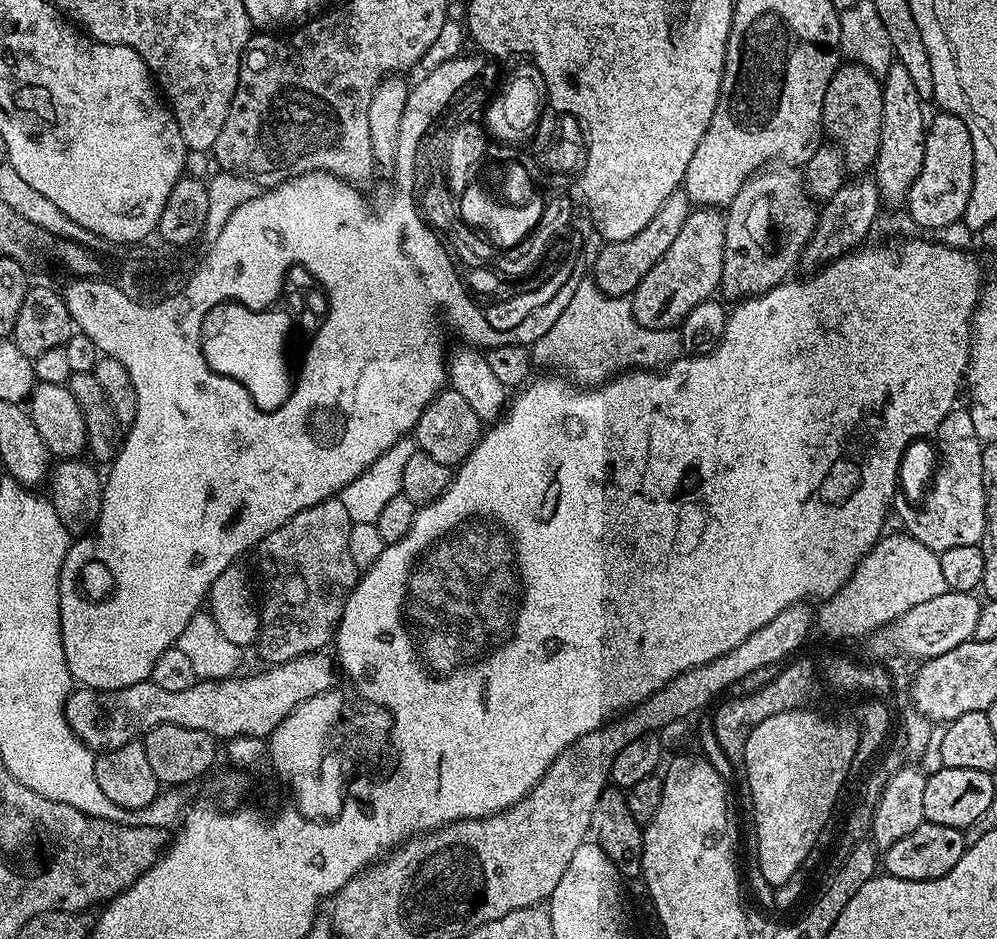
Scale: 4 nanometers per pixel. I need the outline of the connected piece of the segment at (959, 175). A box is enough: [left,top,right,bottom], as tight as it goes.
[906,110,974,230]

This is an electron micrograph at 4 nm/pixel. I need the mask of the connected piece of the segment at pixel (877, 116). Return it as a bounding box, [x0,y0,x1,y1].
[822,62,882,174]

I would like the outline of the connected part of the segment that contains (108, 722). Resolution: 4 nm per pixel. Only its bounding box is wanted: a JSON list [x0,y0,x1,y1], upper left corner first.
[64,650,338,754]

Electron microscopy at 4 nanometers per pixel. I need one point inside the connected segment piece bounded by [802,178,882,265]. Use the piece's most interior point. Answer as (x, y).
(843, 224)

